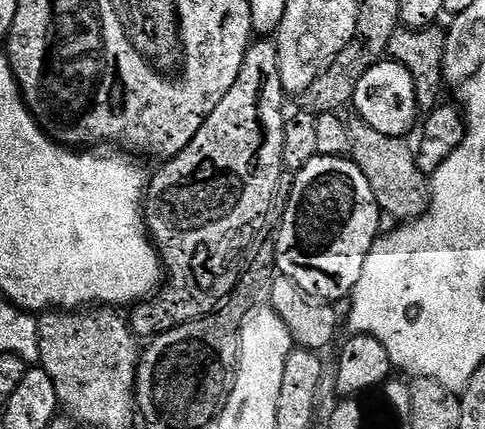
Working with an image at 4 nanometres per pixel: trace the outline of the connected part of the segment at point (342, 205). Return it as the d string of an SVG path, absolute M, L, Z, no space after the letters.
M316 155L310 165L295 172L293 179L296 180L290 183L284 220L280 223L280 232L274 236L276 271L298 285L304 295L333 305L339 304L339 299L347 300L354 285L358 285L358 277L362 277L362 265L366 265L366 257L382 231L382 212L376 203L374 189L370 189L366 173L362 173L357 163L348 157Z

